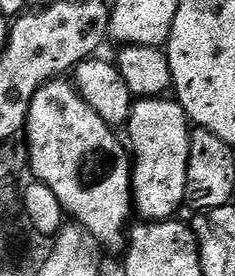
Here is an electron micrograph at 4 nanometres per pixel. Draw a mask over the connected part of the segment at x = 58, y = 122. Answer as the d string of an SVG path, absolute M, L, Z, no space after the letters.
M64 78L54 79L52 83L46 83L40 87L35 93L35 97L31 101L31 109L29 116L25 122L23 139L29 142L29 163L33 166L32 178L36 182L47 185L47 189L55 192L55 197L59 197L59 205L63 205L66 216L76 226L88 231L90 237L97 242L102 248L105 247L106 252L117 253L126 246L127 243L127 224L130 222L129 211L131 215L131 184L133 182L133 164L131 162L130 152L127 150L126 144L117 140L118 132L107 125L107 121L103 121L103 117L99 117L99 113L95 113L95 109L91 109L91 105L87 105L87 101L81 99L81 95L77 92L76 86L72 82L66 81Z

